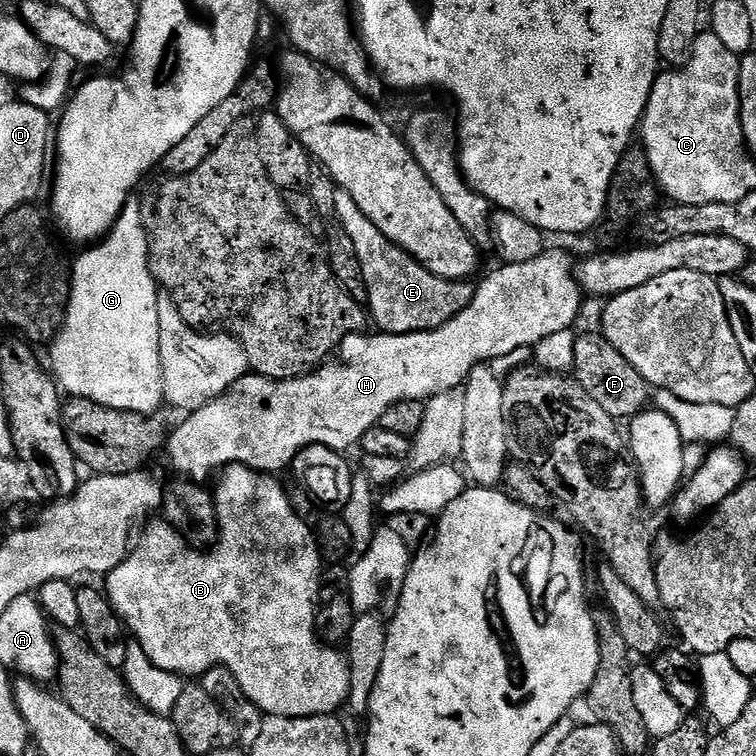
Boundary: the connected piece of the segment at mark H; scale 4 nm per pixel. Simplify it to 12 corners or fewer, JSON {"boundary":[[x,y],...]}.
{"boundary":[[574,260],[501,263],[432,332],[244,376],[166,440],[176,474],[280,474],[394,402],[573,327]]}

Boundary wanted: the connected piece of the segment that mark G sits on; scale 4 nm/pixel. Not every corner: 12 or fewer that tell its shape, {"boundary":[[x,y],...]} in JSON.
{"boundary":[[141,205],[71,265],[50,345],[69,397],[159,413]]}

